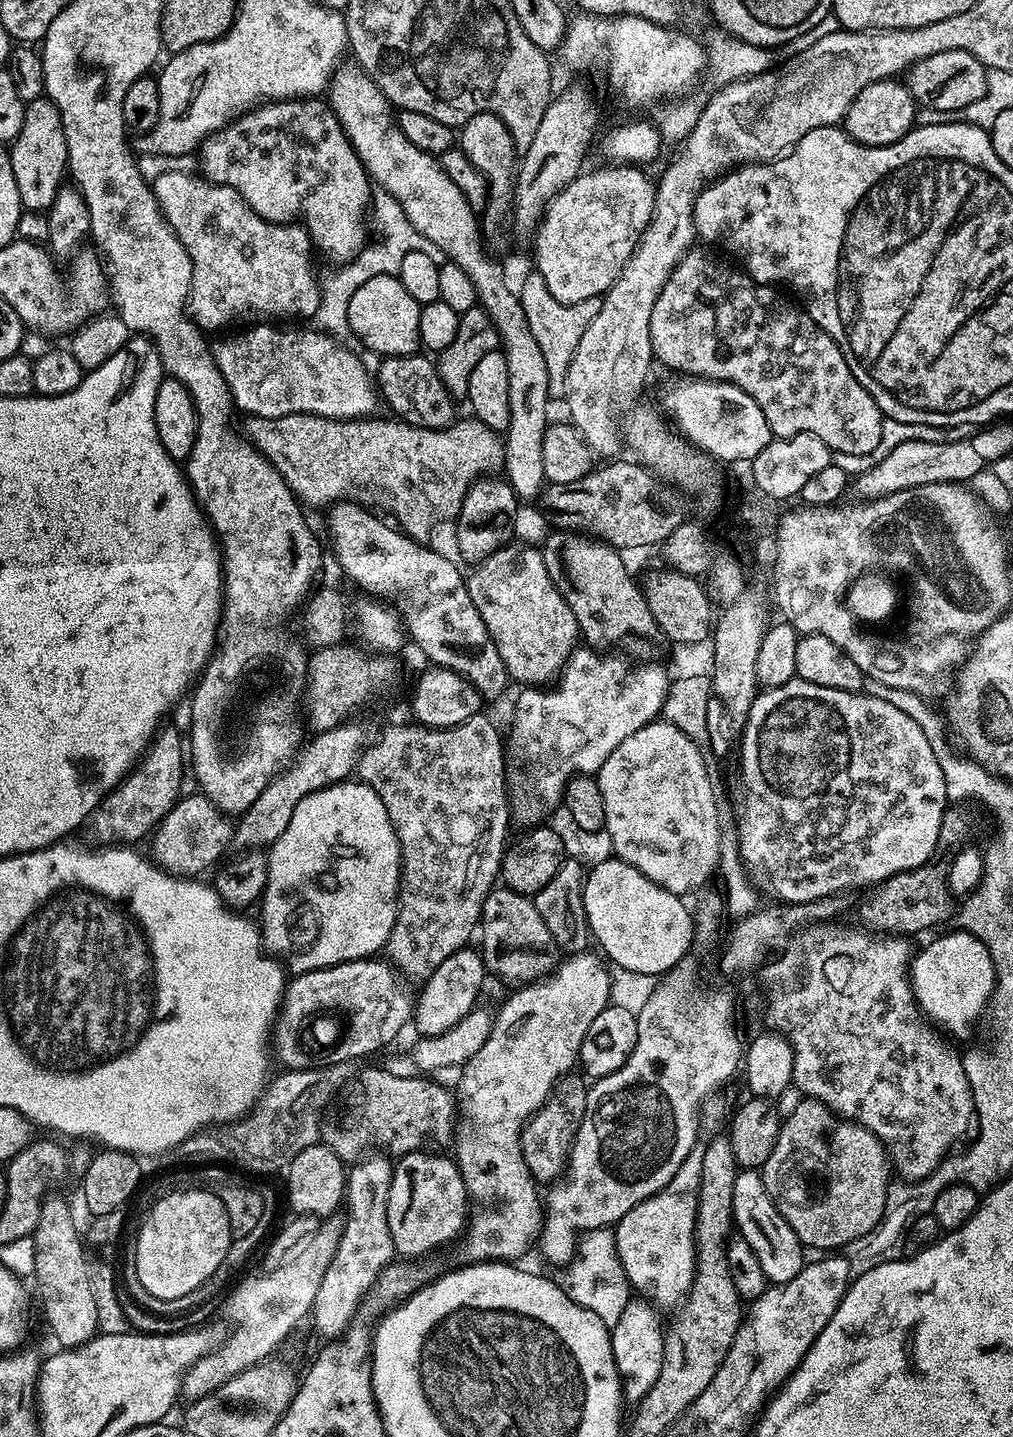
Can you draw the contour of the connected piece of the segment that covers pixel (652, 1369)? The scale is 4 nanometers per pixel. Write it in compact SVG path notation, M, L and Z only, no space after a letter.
M632 1298L618 1318L616 1325L610 1328L614 1362L620 1371L622 1391L625 1401L639 1402L658 1380L658 1370L662 1370L665 1329L660 1328L661 1313L647 1299Z

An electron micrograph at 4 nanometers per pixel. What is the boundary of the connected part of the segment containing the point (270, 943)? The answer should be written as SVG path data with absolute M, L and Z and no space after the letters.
M352 783L332 784L306 794L306 798L294 806L290 826L282 830L282 836L266 852L268 881L258 904L262 936L267 951L283 958L296 974L375 957L379 953L376 951L387 945L394 930L402 887L398 834L376 791L369 784Z

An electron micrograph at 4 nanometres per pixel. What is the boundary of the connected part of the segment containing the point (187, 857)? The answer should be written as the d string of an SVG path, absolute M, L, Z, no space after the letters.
M203 794L181 795L180 799L166 814L163 821L150 836L152 852L150 856L166 872L173 876L196 878L211 864L221 863L220 855L233 843L234 824L215 802Z

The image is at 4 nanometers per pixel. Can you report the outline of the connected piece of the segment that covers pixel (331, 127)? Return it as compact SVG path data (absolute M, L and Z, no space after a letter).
M297 98L294 100L273 100L271 102L261 102L251 110L244 112L236 117L226 128L208 137L198 149L199 167L203 175L211 180L213 184L229 184L246 201L259 216L264 220L271 220L273 224L286 224L296 222L299 216L305 216L302 220L303 227L307 228L308 235L312 237L312 243L317 249L320 248L335 262L345 262L355 259L357 254L366 247L368 232L364 229L364 215L366 217L370 212L370 205L373 203L374 188L370 183L370 177L364 171L364 164L356 156L356 151L352 149L352 143L348 141L348 136L344 128L340 125L340 119L332 111L327 103L323 104L320 98Z

